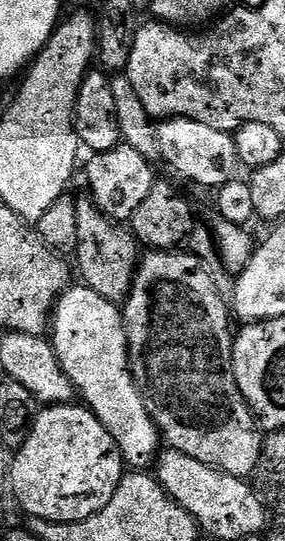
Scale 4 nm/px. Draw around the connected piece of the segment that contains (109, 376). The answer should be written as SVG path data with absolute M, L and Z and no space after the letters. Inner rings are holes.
M72 284L55 302L55 308L49 318L49 340L55 349L55 354L59 356L59 366L75 385L81 397L84 397L82 400L86 402L92 413L101 414L107 430L111 432L113 439L119 445L119 450L123 453L124 462L132 470L146 470L147 464L151 460L152 462L156 460L155 452L159 449L159 441L161 445L161 434L155 426L155 420L147 414L139 390L136 389L135 381L131 378L131 366L127 360L127 331L123 328L120 306L88 288L86 284Z

